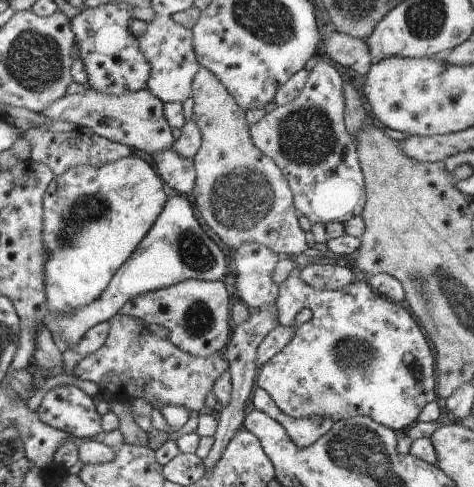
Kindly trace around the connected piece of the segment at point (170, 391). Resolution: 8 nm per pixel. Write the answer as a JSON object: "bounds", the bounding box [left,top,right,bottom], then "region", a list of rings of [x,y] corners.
{"bounds":[73,312,229,412],"region":[[[119,312],[111,321],[110,337],[99,350],[81,359],[73,374],[81,379],[97,383],[100,395],[109,393],[118,401],[137,398],[161,412],[165,407],[183,406],[199,411],[205,405],[207,395],[221,375],[228,371],[229,363],[221,353],[211,357],[192,356],[181,351],[169,338],[153,335],[139,318]]]}

